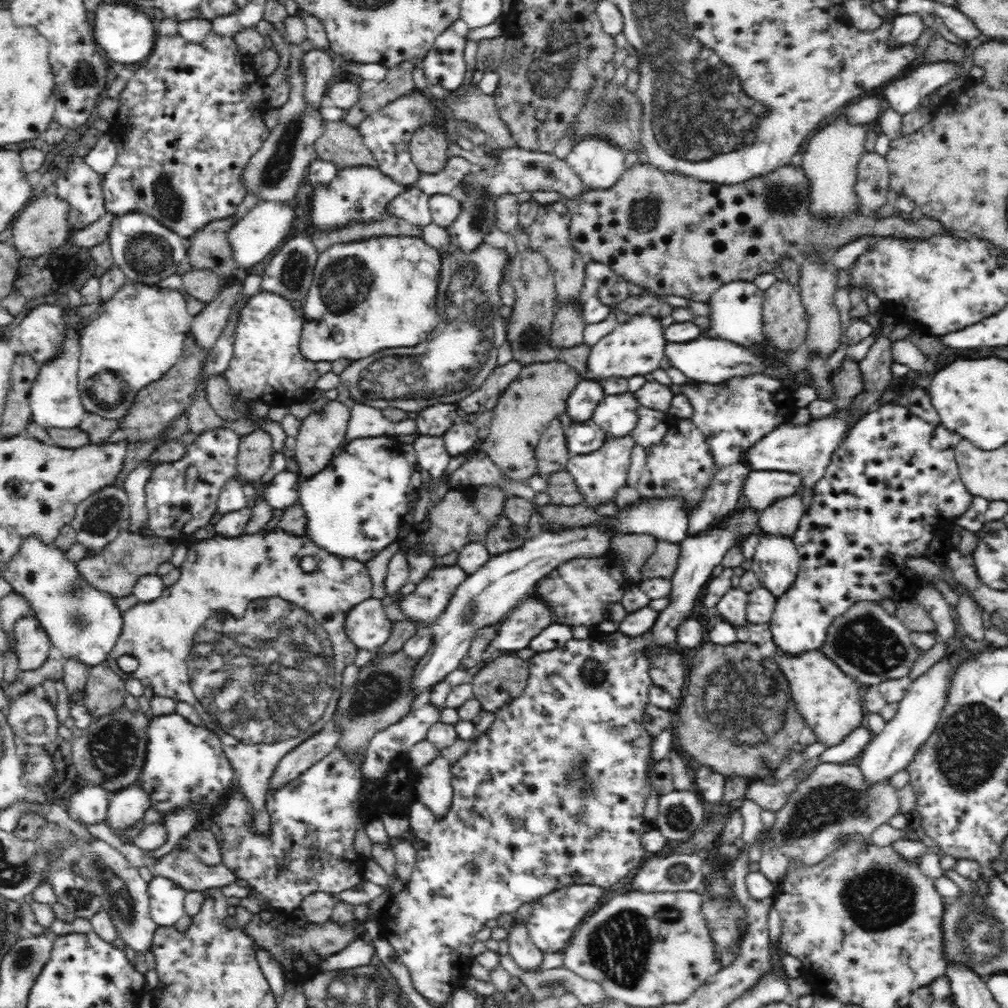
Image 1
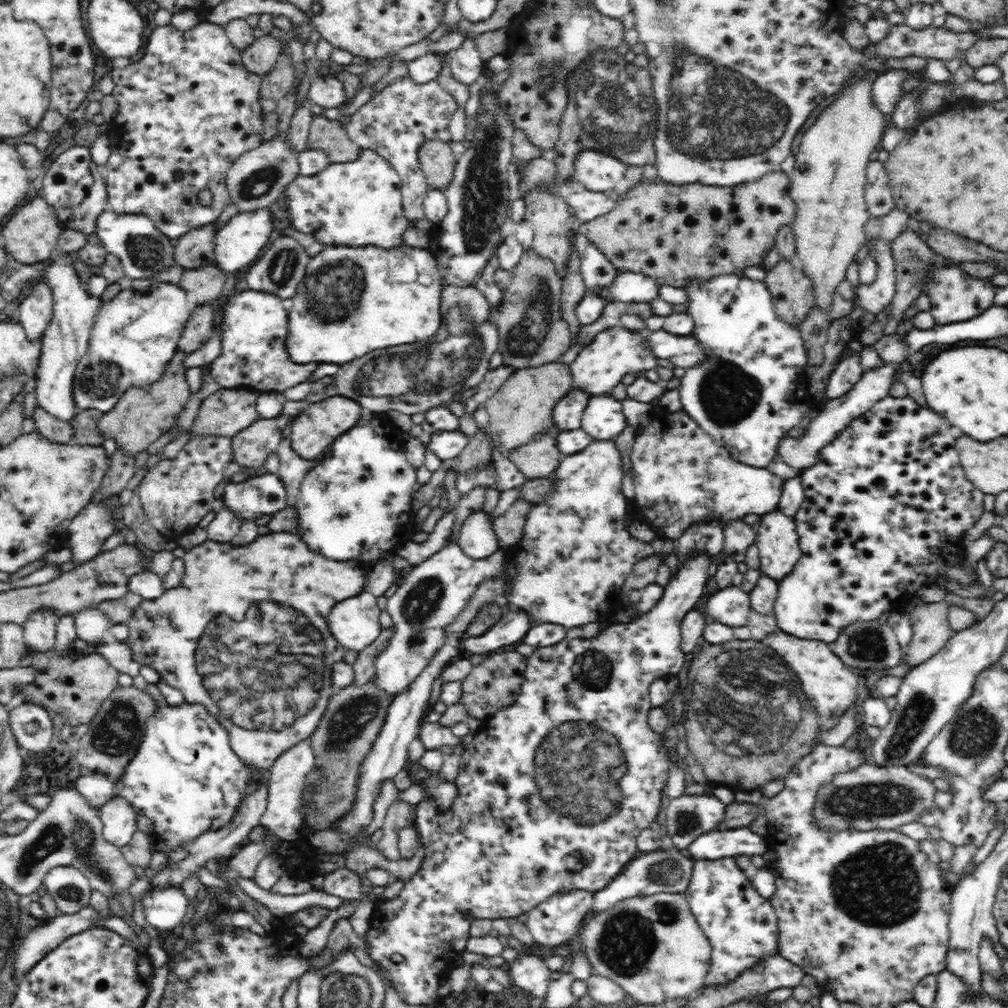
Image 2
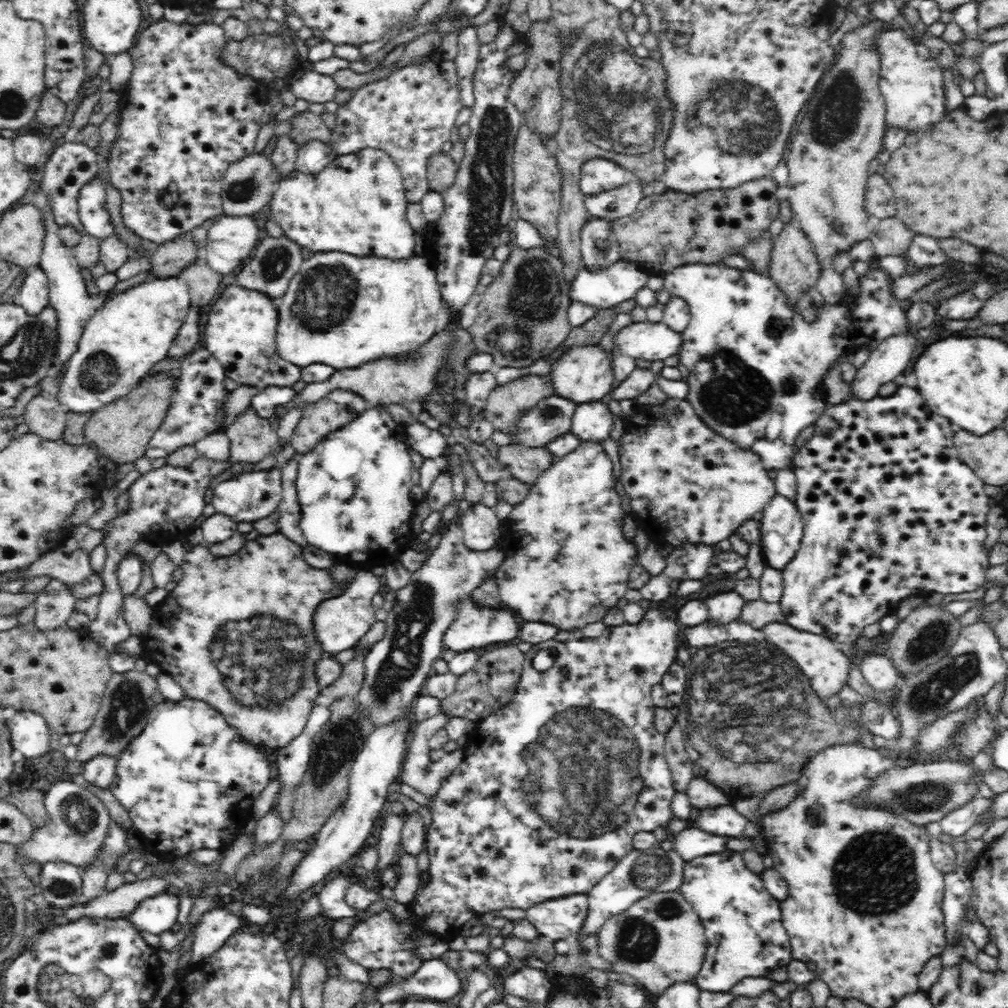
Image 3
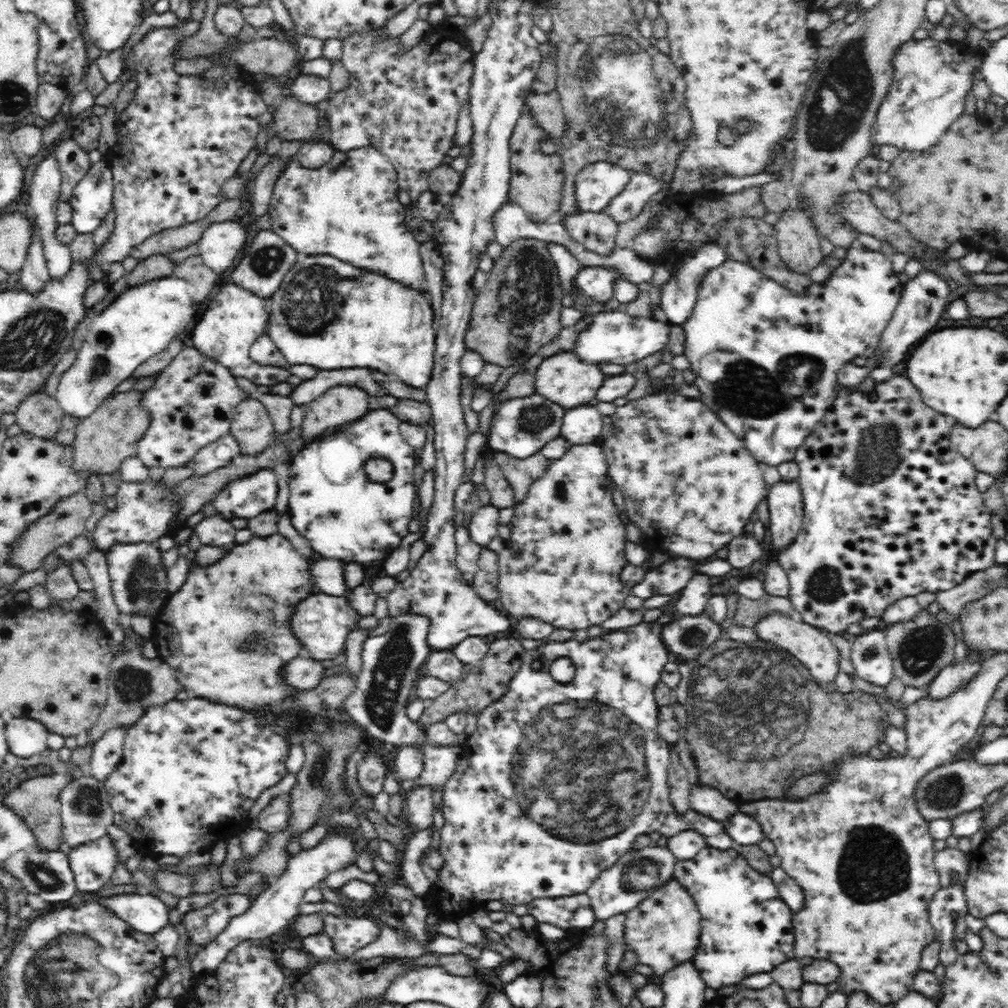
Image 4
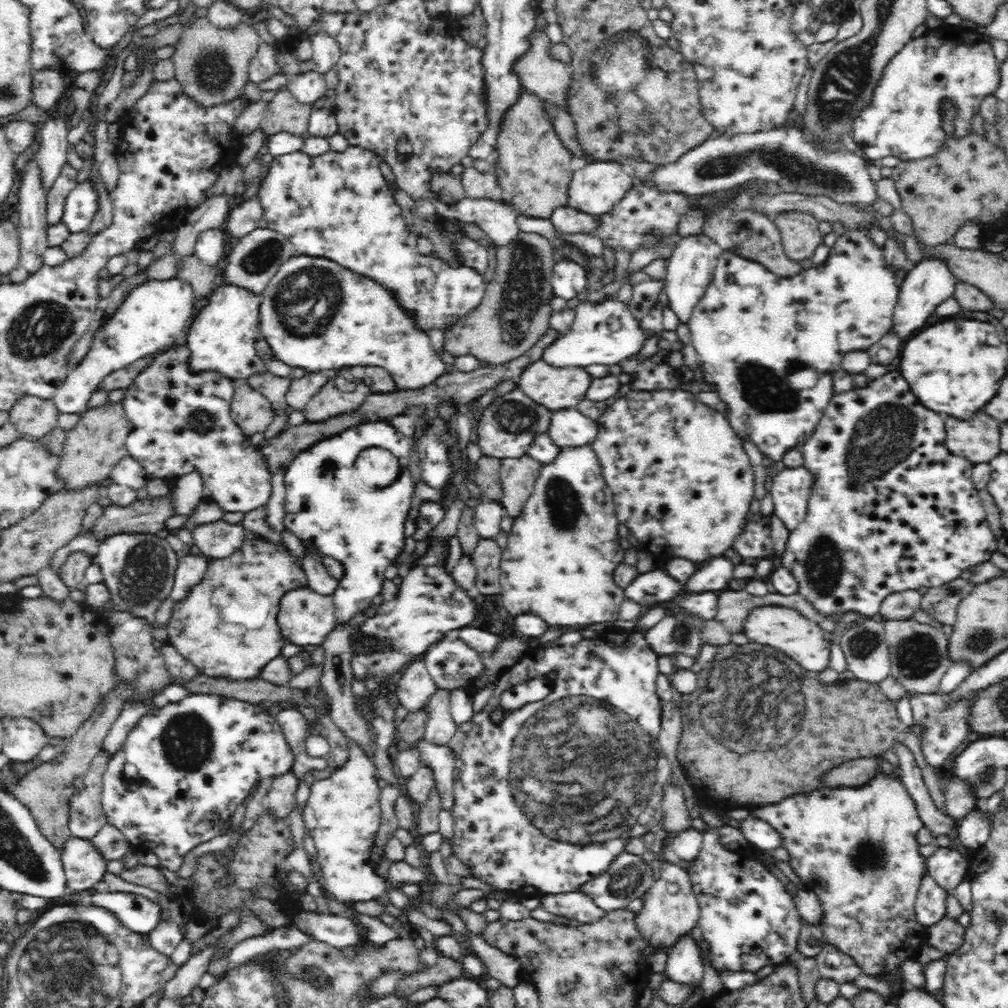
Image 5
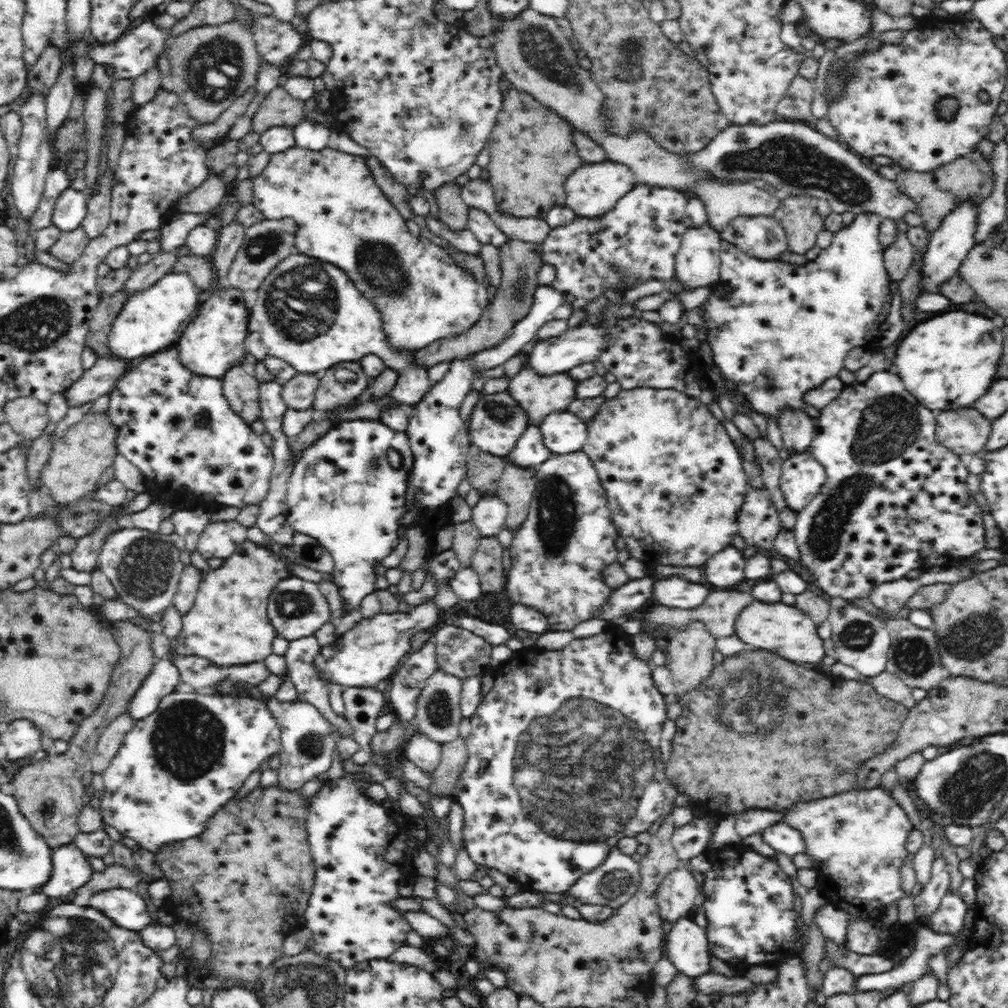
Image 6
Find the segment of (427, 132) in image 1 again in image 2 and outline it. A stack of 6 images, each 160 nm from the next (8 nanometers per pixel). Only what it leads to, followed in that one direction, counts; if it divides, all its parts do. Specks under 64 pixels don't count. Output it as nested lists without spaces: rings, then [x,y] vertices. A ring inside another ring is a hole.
[[[430,140],[420,148],[419,159],[428,189],[443,190],[452,182],[456,156],[448,143]]]

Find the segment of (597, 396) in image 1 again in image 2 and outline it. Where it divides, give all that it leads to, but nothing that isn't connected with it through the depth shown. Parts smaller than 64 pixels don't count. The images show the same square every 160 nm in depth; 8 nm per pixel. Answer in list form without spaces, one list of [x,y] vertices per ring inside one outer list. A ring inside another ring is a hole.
[[[570,390],[566,393],[552,408],[552,416],[549,417],[552,423],[550,428],[562,431],[581,429],[581,417],[589,398],[590,396],[582,391]]]

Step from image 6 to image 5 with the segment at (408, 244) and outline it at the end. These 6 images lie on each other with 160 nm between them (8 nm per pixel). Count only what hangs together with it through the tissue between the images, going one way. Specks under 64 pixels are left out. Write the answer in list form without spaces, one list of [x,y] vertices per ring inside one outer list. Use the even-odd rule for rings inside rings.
[[[349,145],[343,152],[331,149],[318,156],[292,152],[274,157],[266,176],[260,180],[257,199],[263,210],[268,228],[284,235],[296,249],[296,255],[328,258],[340,266],[372,278],[376,284],[388,288],[405,314],[413,320],[417,331],[425,335],[432,330],[449,329],[468,312],[478,308],[484,298],[487,284],[473,268],[448,263],[436,251],[427,255],[417,247],[417,235],[406,225],[399,204],[379,169],[378,156],[370,150]]]

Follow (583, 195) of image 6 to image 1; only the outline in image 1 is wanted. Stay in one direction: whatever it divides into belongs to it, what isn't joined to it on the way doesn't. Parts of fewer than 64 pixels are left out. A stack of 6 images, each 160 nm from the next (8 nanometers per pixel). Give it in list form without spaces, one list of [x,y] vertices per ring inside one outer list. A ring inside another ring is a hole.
[[[592,136],[573,146],[565,161],[587,189],[608,190],[627,170],[624,156],[611,142]]]

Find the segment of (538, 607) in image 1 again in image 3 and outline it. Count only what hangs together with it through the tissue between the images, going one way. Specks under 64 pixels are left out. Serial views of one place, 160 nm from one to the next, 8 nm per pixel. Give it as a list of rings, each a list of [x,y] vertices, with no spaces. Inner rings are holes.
[[[464,597],[455,602],[455,616],[443,632],[442,642],[446,649],[465,651],[471,648],[484,648],[498,643],[505,643],[518,636],[518,622],[506,608],[494,608],[480,604],[472,597]]]

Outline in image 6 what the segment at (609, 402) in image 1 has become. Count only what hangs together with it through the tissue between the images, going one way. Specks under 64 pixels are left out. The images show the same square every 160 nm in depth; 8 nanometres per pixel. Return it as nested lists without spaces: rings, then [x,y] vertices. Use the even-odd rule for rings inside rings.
[[[567,410],[544,417],[537,428],[551,456],[581,452],[587,441],[586,423]]]

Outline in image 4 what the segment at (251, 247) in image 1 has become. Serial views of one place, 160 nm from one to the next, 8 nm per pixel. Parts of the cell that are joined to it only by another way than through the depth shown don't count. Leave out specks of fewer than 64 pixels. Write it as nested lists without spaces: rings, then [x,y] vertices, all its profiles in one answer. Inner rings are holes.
[[[234,219],[210,224],[196,243],[198,256],[204,266],[216,272],[224,272],[232,266],[242,247],[246,246],[246,234],[242,222]]]

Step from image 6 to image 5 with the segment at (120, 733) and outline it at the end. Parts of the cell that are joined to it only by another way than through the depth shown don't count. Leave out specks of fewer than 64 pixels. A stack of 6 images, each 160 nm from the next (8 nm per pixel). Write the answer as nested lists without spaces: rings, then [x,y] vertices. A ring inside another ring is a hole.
[[[100,749],[83,775],[84,788],[71,798],[69,827],[72,837],[88,841],[108,823],[100,797],[110,759],[110,752]]]

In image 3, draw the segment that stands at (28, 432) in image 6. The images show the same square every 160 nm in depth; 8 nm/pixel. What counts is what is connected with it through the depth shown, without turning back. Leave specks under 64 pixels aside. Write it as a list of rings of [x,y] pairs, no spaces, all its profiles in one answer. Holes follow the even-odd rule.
[[[36,395],[26,404],[26,410],[24,410],[24,414],[20,418],[24,419],[23,424],[28,427],[29,433],[36,434],[44,440],[60,440],[66,428],[67,414],[66,408],[60,404],[57,398]]]

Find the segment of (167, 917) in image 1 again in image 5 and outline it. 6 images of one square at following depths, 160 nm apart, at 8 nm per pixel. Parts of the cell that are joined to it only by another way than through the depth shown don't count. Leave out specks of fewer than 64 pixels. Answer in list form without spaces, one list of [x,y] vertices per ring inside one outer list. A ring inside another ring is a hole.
[[[106,892],[92,896],[92,906],[104,908],[129,931],[148,934],[160,924],[160,906],[142,895],[128,892]]]

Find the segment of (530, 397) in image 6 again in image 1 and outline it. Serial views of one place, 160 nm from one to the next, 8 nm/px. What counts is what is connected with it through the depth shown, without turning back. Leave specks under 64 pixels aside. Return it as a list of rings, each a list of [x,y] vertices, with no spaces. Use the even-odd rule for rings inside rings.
[[[636,316],[616,325],[612,332],[602,336],[599,342],[591,346],[590,355],[586,360],[589,379],[598,383],[608,378],[628,379],[631,376],[645,375],[654,369],[660,369],[660,361],[664,358],[662,348],[666,342],[662,328],[660,321],[650,316]]]

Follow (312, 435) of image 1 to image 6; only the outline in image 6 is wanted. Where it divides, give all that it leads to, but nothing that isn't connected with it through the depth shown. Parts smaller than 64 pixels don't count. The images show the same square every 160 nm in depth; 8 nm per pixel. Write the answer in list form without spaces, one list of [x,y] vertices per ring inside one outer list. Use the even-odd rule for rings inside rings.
[[[344,362],[344,364],[335,364],[332,368],[327,368],[324,376],[320,378],[320,386],[316,390],[316,400],[314,400],[314,408],[317,414],[325,414],[338,410],[338,406],[344,406],[348,402],[352,402],[368,384],[369,376],[358,362]],[[338,368],[348,368],[350,372],[354,372],[352,380],[340,380],[336,376]]]

